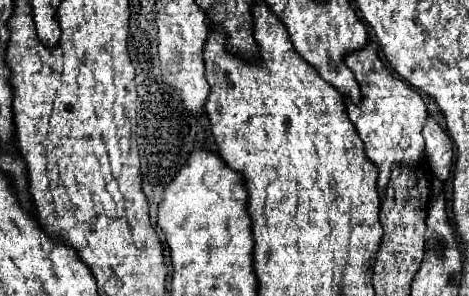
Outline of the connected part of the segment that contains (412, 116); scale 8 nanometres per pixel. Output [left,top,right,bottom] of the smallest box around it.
[346,39,426,191]

